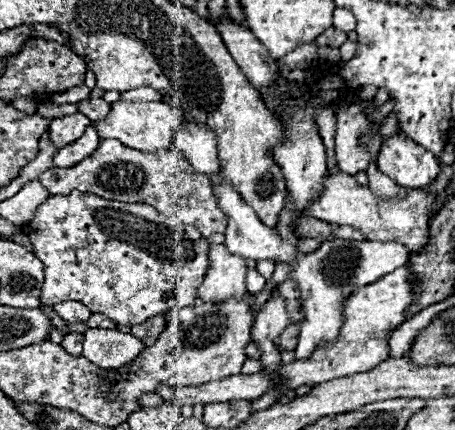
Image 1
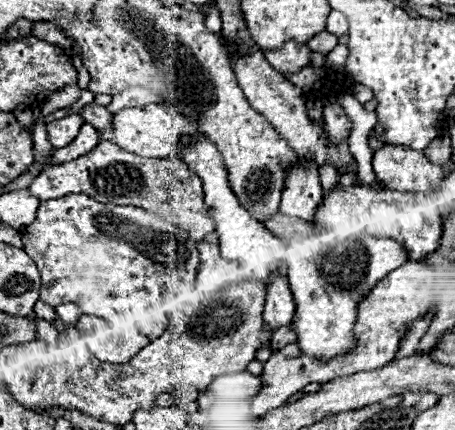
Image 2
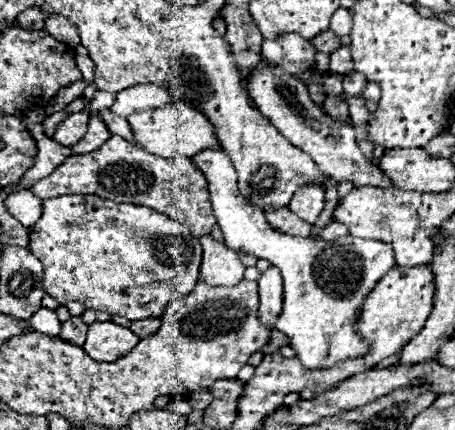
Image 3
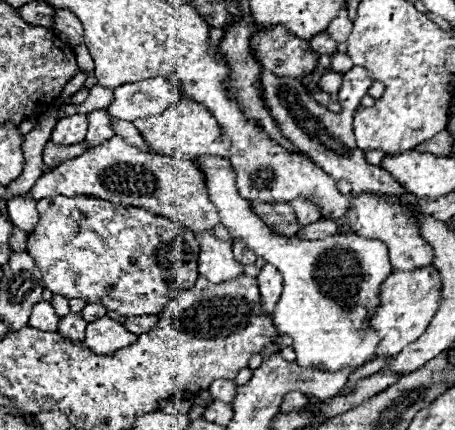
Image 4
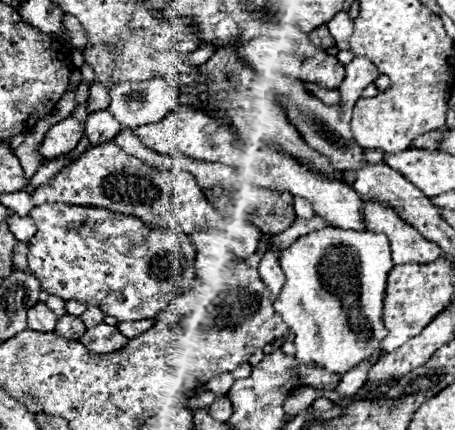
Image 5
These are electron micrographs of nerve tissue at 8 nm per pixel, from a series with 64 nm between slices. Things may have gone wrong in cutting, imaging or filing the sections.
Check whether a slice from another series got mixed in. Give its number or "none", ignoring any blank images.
none

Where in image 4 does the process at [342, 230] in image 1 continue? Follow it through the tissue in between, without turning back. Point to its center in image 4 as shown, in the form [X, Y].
[319, 230]

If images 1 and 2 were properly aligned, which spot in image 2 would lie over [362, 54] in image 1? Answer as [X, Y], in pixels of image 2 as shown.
[356, 56]

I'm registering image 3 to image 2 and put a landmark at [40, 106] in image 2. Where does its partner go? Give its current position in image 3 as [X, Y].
[46, 104]

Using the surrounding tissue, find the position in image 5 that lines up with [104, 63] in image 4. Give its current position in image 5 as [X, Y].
[102, 69]

